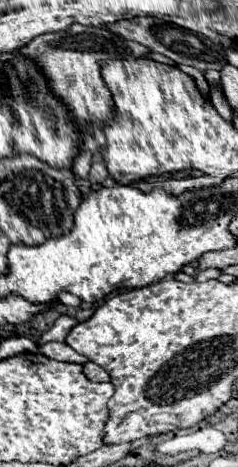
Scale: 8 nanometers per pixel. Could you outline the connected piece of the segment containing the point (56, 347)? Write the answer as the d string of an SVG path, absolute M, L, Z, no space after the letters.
M48 342L38 348L40 354L52 358L52 360L62 360L62 362L74 362L83 365L88 362L88 358L78 354L74 348L70 348L66 342Z

